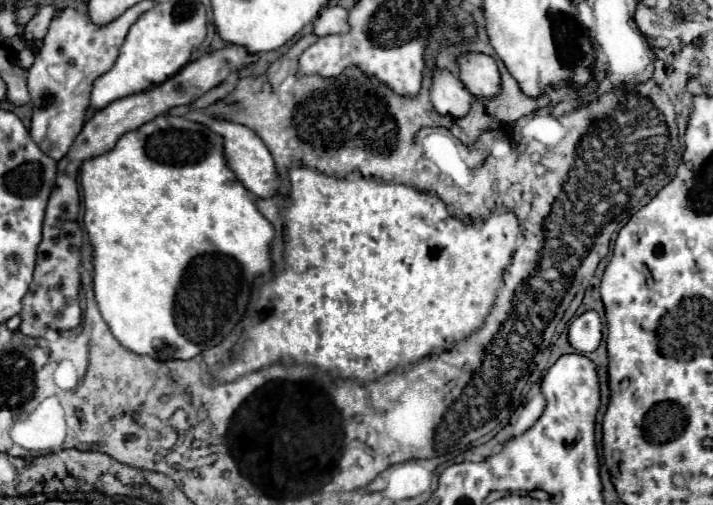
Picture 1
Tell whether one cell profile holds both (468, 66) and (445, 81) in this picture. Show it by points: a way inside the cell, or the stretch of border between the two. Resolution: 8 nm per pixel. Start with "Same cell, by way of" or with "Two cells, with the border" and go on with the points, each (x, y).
Two cells, with the border (458, 75), (458, 77), (461, 79), (461, 82), (463, 82), (463, 84), (467, 87), (467, 90), (471, 92), (471, 94), (473, 94), (473, 97)

